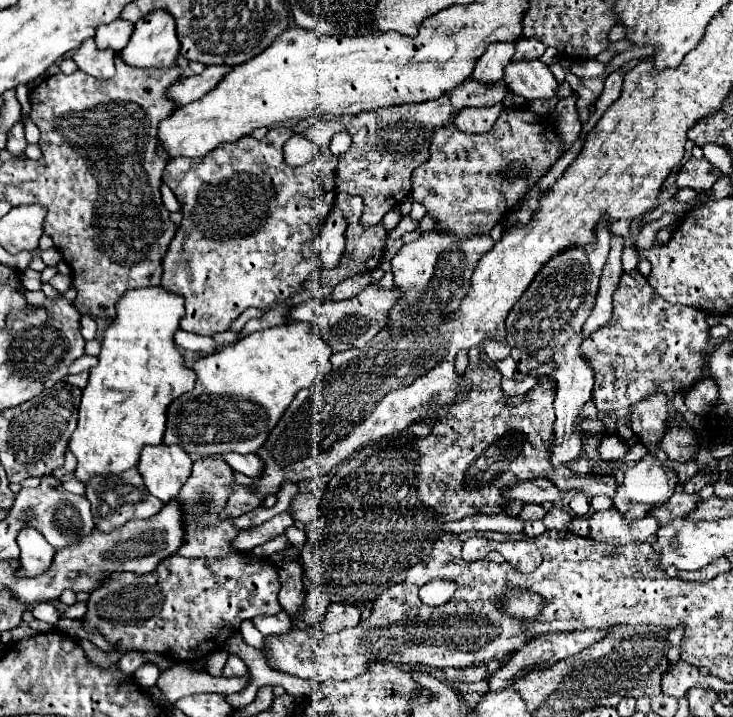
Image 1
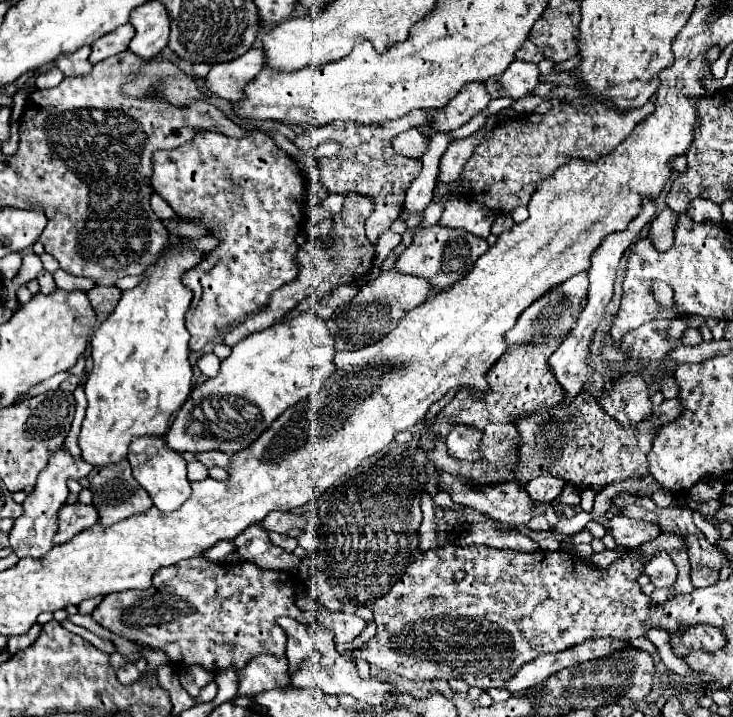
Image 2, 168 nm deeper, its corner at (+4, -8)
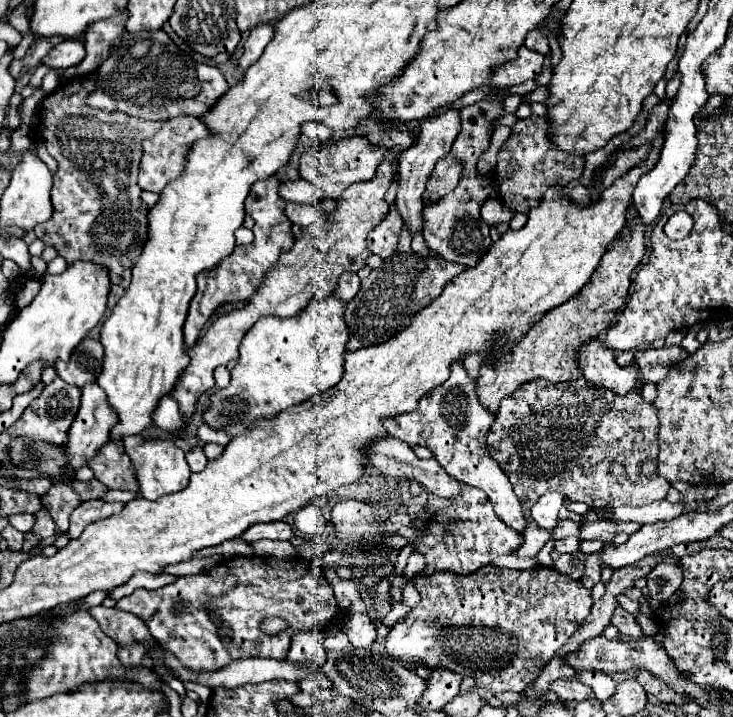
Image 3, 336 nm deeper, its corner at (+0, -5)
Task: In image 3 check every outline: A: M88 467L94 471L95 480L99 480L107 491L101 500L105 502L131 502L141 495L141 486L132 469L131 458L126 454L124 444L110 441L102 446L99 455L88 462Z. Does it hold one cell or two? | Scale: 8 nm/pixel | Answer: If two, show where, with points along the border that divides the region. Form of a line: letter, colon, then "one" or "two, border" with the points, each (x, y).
A: two, border (107, 489), (129, 490), (135, 496)

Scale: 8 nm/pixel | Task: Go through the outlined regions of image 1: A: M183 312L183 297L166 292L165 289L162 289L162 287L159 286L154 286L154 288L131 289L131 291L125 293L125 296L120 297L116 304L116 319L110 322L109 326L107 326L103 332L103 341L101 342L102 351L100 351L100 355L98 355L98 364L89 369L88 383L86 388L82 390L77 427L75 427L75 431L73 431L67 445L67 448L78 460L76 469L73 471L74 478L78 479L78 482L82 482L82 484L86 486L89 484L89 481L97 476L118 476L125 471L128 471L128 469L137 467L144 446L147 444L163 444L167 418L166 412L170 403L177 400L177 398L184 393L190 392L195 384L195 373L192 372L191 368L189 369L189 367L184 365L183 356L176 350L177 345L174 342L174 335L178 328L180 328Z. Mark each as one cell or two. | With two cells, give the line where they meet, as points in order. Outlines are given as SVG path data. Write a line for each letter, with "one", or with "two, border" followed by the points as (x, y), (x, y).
A: one

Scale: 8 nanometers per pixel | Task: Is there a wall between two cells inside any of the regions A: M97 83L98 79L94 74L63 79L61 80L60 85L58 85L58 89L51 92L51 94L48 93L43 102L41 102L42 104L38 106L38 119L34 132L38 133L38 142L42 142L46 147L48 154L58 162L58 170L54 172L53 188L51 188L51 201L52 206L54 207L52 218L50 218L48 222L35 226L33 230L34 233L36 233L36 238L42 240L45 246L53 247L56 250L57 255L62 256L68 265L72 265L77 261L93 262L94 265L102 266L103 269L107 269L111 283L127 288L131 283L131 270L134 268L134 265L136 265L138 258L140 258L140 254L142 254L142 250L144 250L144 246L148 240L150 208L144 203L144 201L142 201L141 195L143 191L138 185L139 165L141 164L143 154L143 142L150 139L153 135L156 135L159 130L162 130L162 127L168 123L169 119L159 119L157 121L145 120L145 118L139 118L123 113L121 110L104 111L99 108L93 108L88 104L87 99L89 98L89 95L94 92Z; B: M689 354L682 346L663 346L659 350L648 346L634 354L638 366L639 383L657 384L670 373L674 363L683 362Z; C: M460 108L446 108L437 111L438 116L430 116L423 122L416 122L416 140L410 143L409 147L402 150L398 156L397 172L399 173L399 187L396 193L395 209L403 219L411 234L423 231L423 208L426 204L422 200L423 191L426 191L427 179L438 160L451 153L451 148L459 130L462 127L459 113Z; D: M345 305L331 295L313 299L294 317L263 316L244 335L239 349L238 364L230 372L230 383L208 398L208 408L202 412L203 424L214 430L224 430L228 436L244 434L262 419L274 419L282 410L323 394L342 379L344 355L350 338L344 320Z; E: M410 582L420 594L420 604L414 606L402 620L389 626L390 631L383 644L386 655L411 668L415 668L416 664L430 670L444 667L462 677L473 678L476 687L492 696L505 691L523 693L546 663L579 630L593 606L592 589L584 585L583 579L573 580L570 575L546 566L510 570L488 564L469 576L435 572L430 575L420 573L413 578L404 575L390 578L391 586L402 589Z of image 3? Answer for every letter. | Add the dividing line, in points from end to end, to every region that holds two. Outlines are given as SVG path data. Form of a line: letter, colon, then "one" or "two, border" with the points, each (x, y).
A: one
B: one
C: one
D: one
E: one

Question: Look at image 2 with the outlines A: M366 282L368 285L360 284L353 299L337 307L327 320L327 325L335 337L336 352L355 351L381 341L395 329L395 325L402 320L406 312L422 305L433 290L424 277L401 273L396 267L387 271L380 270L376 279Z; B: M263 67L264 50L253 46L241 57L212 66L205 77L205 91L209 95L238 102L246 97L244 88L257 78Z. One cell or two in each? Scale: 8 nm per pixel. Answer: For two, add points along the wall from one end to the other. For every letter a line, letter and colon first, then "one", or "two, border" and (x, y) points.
A: one
B: one

